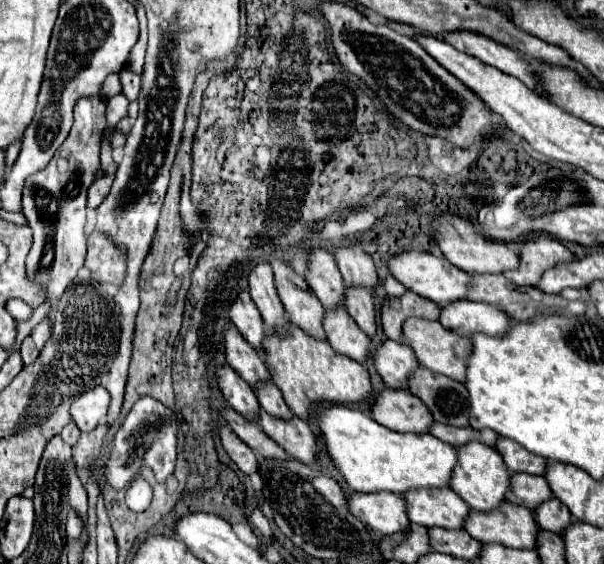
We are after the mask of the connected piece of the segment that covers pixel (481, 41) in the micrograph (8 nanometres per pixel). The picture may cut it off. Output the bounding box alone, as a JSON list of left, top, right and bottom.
[443,31,531,87]

